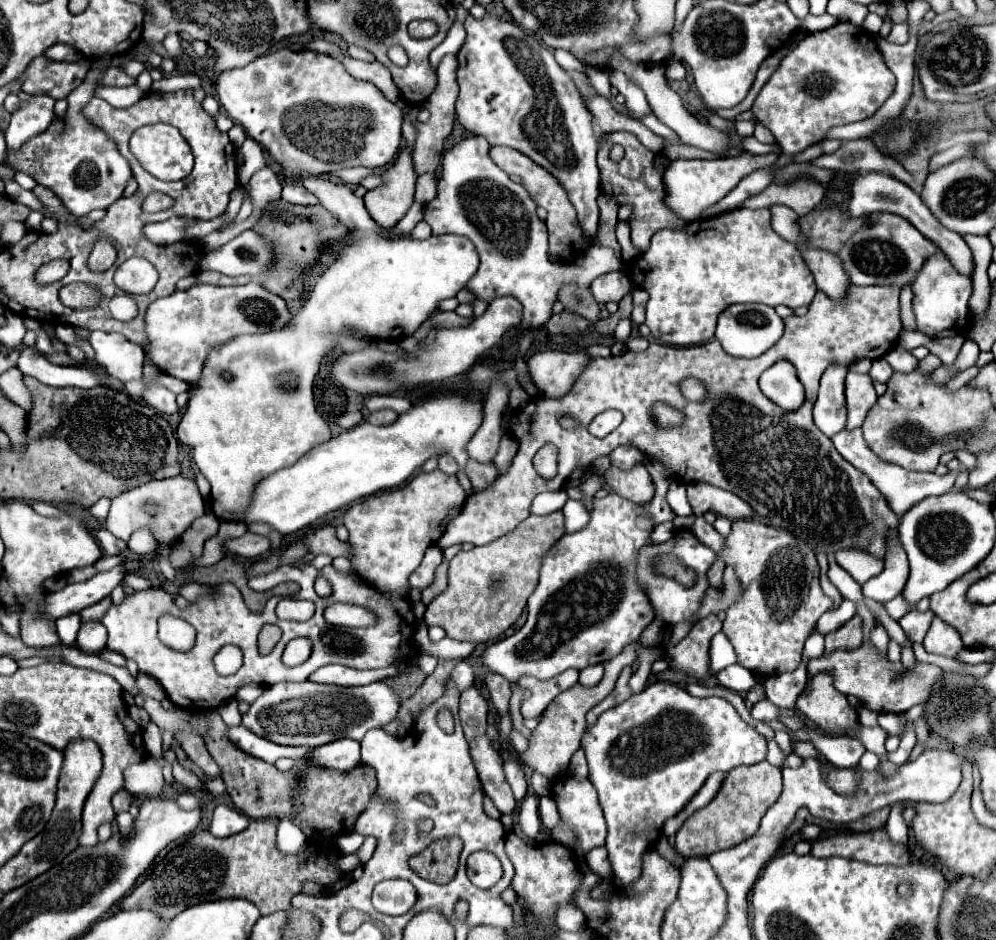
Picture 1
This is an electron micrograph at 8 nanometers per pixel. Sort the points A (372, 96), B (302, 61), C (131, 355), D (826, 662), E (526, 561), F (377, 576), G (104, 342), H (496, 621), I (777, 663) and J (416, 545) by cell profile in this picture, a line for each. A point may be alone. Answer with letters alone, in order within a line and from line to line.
A B
C G
D
E H
F J
I

